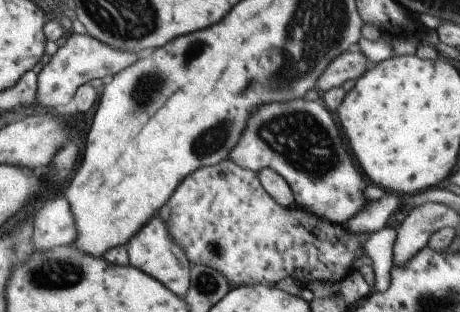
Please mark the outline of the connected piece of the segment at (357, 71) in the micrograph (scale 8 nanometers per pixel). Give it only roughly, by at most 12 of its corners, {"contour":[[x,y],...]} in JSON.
{"contour":[[357,48],[339,54],[318,77],[328,90],[371,66]]}

